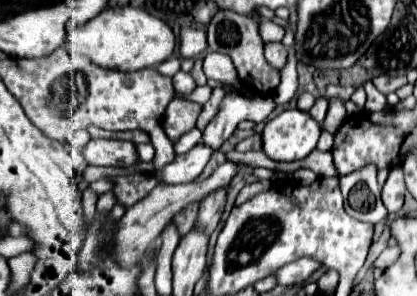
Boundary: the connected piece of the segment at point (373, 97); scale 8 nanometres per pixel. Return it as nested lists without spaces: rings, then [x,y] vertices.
[[[366,82],[364,88],[366,88],[366,94],[368,94],[368,100],[366,100],[366,110],[368,112],[380,112],[380,110],[384,110],[388,106],[386,96],[382,92],[378,92],[372,82]]]

